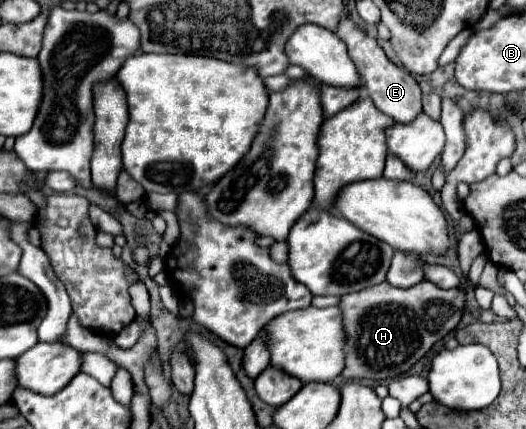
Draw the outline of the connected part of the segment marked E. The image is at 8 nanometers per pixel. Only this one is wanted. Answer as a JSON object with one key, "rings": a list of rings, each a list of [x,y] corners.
{"rings":[[[342,17],[340,25],[338,25],[338,37],[346,43],[352,61],[358,67],[358,73],[362,77],[364,89],[368,89],[368,95],[372,97],[374,105],[380,107],[380,111],[384,111],[386,115],[390,115],[392,119],[400,121],[400,123],[410,123],[420,111],[422,111],[422,103],[420,103],[420,87],[416,83],[416,79],[402,67],[396,67],[382,51],[382,47],[378,45],[376,39],[368,37],[362,29],[354,27],[352,21],[348,21],[346,17]]]}

